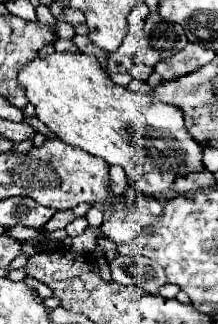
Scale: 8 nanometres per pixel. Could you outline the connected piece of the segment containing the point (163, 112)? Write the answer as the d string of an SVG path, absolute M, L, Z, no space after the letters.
M52 52L44 58L36 56L20 68L18 82L28 102L34 104L38 120L42 120L62 142L82 148L88 154L102 158L106 164L122 166L128 182L136 186L138 194L160 194L170 188L178 176L202 166L202 146L190 138L182 112L174 106L160 104L154 96L136 94L130 88L118 86L96 56L84 52Z

